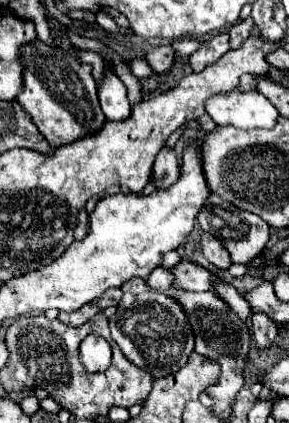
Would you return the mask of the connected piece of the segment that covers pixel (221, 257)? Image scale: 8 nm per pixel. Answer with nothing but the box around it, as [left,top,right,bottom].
[201,232,233,270]

